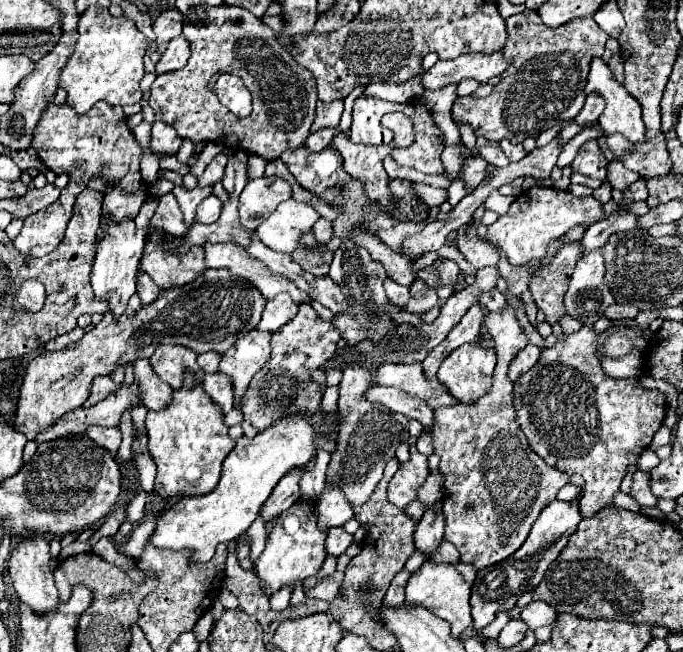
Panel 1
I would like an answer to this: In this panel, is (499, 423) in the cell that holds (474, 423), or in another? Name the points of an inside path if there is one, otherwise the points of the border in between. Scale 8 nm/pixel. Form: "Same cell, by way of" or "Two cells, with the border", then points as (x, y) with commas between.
Same cell, by way of (487, 420)

